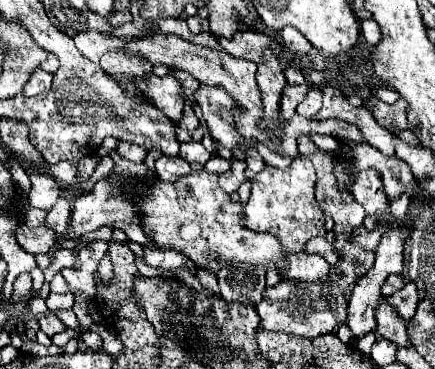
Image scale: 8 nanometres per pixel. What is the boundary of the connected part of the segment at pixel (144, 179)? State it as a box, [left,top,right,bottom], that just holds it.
[71,149,157,249]

